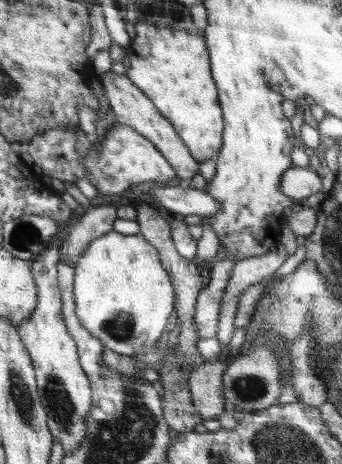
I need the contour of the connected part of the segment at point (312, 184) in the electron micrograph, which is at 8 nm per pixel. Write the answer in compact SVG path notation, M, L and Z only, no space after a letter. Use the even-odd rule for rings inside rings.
M294 166L292 169L288 169L286 175L283 176L282 190L288 197L299 202L321 191L324 188L323 184L320 172L310 166Z

